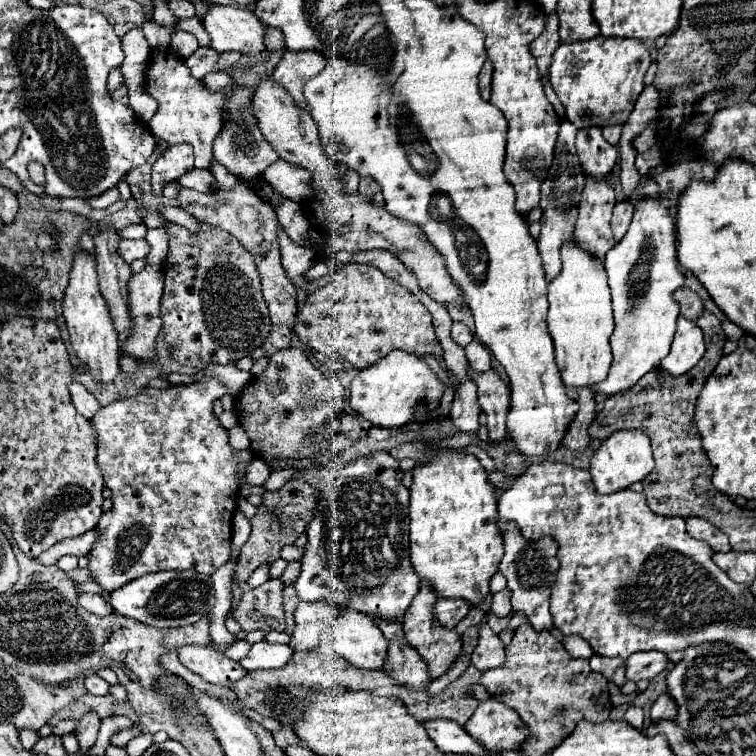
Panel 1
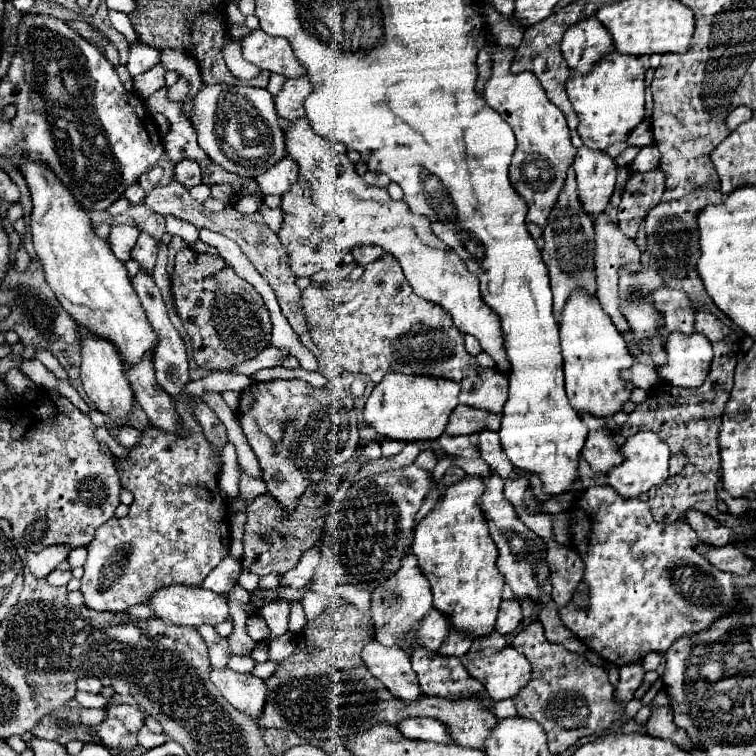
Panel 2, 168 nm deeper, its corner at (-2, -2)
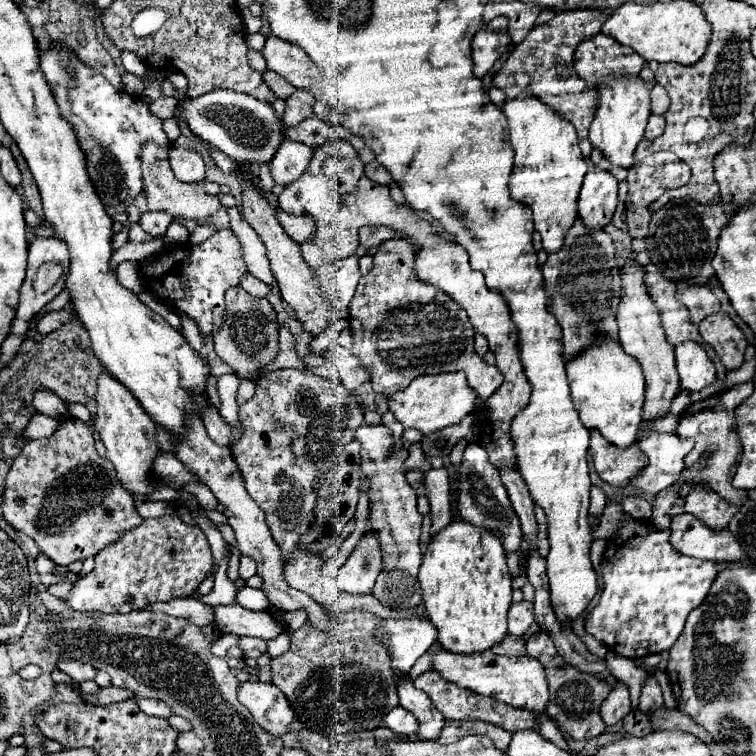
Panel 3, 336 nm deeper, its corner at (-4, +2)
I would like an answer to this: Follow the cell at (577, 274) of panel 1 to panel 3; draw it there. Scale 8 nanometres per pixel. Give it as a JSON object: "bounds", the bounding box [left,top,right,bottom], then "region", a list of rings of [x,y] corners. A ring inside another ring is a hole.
{"bounds":[566,334,644,446],"region":[[[592,334],[592,342],[566,362],[566,372],[574,408],[582,424],[600,430],[600,434],[616,446],[636,442],[644,406],[644,372],[640,362],[628,356],[620,342],[610,340],[606,334]]]}

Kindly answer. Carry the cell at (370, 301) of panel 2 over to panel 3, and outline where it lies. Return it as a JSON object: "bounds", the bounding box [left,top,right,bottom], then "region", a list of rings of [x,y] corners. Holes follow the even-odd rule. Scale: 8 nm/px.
{"bounds":[350,238,502,400],"region":[[[392,238],[382,242],[374,252],[372,270],[360,278],[356,294],[350,302],[350,330],[352,330],[352,354],[362,362],[370,374],[370,382],[376,392],[390,396],[392,392],[404,388],[416,376],[422,374],[442,374],[442,372],[464,372],[468,386],[478,394],[478,398],[488,400],[502,384],[502,372],[496,366],[486,364],[474,352],[474,328],[466,312],[450,300],[448,294],[416,280],[412,272],[414,248],[402,238]]]}

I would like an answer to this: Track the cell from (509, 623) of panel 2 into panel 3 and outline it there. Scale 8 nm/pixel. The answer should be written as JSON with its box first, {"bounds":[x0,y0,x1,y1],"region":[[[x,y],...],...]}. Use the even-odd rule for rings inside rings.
{"bounds":[508,602,534,636],"region":[[[514,602],[508,610],[508,632],[514,636],[522,636],[530,630],[534,624],[534,614],[532,614],[532,602]]]}

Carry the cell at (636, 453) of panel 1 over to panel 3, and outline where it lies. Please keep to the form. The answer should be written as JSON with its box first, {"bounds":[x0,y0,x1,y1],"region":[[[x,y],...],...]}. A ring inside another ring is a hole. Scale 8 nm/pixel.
{"bounds":[630,432,692,494],"region":[[[652,432],[644,438],[638,440],[638,446],[640,450],[648,456],[648,464],[640,470],[640,474],[636,474],[630,484],[636,488],[636,490],[642,490],[646,494],[656,494],[660,490],[664,490],[666,486],[670,486],[672,482],[676,482],[676,476],[682,472],[684,468],[684,462],[682,458],[692,450],[692,440],[680,440],[676,434],[660,434],[660,432]]]}

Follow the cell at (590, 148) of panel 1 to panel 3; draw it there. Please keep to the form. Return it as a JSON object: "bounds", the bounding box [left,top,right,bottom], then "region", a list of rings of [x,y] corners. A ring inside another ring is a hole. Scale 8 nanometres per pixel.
{"bounds":[578,166,618,228],"region":[[[590,166],[578,196],[578,212],[588,228],[604,228],[618,204],[618,180],[598,166]]]}

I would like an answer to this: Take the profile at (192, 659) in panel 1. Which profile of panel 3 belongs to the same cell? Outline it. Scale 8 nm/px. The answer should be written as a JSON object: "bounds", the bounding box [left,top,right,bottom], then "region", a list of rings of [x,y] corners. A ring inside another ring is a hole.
{"bounds":[238,682,294,736],"region":[[[244,682],[238,688],[238,700],[250,710],[254,720],[274,736],[288,732],[288,724],[294,720],[294,712],[280,688],[272,682]]]}

